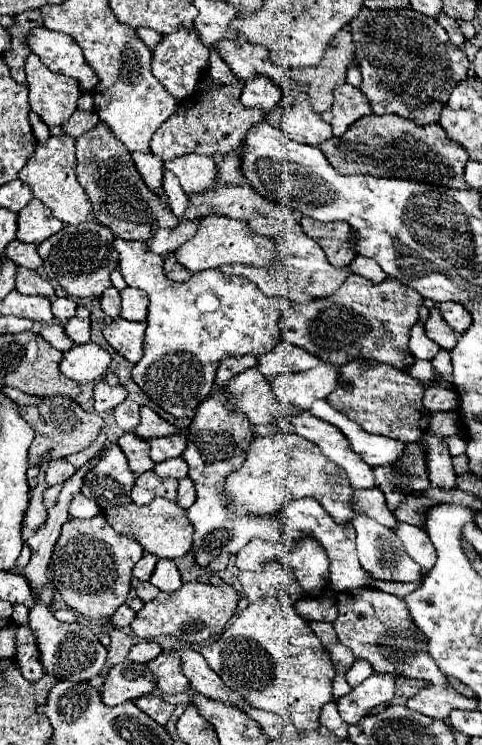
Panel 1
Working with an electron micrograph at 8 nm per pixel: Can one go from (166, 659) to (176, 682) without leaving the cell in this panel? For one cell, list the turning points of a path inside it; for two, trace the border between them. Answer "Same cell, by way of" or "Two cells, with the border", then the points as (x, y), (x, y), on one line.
Same cell, by way of (166, 673)

